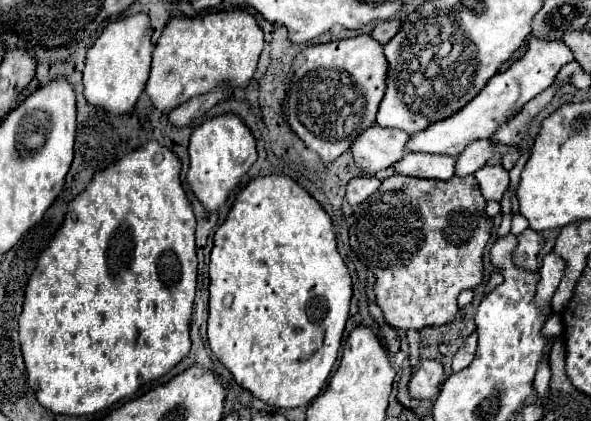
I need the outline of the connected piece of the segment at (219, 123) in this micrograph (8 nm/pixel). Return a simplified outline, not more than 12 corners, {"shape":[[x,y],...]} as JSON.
{"shape":[[232,114],[194,128],[186,178],[220,210],[256,162],[254,136]]}

